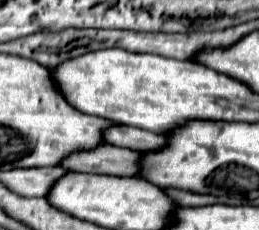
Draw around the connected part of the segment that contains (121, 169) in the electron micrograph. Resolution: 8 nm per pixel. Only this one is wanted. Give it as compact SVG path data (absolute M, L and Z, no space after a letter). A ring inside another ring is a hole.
M99 144L91 150L71 152L65 156L59 166L73 172L91 172L91 174L113 174L113 176L135 176L139 166L139 152L129 148L119 148L111 144Z

